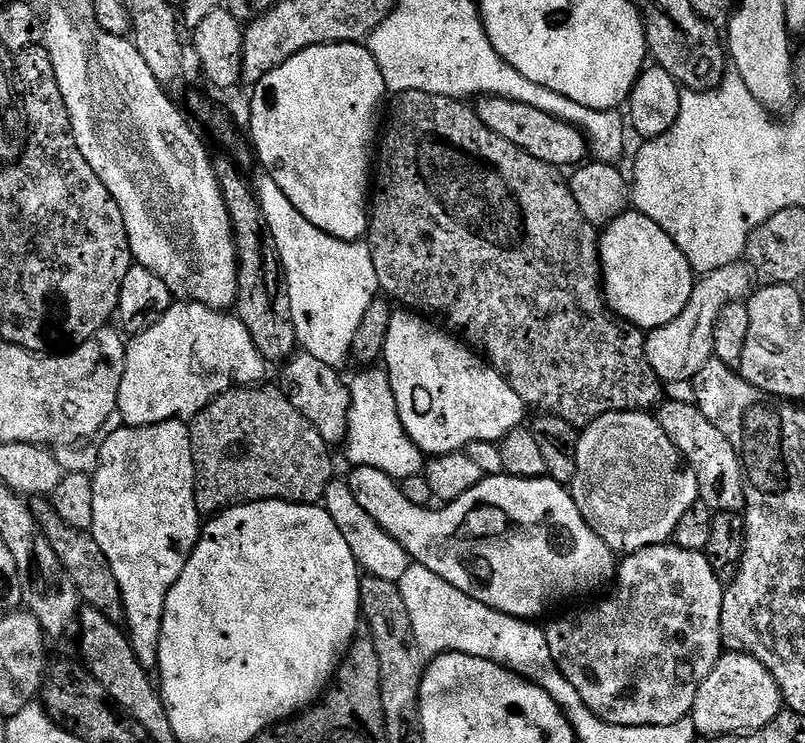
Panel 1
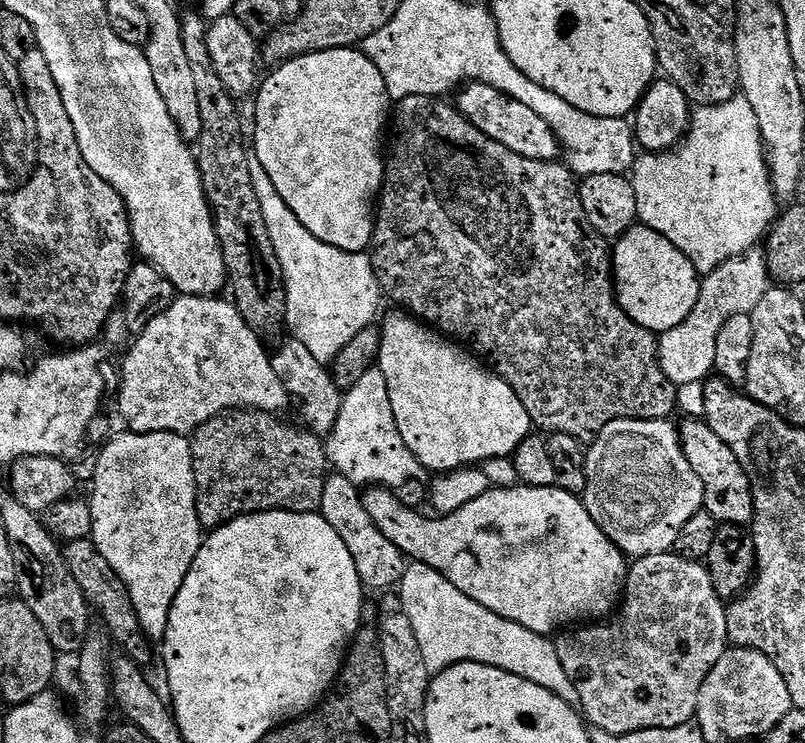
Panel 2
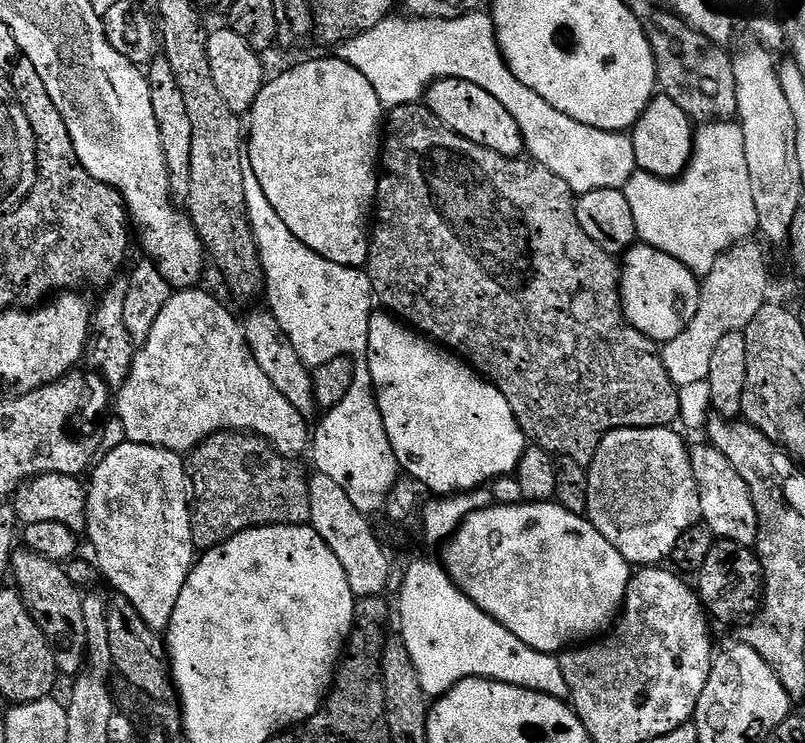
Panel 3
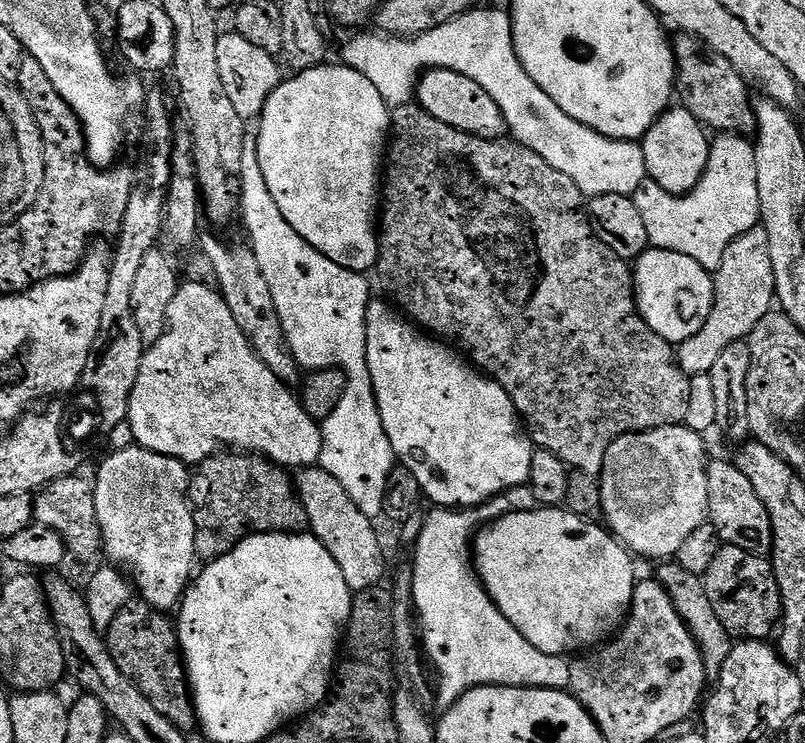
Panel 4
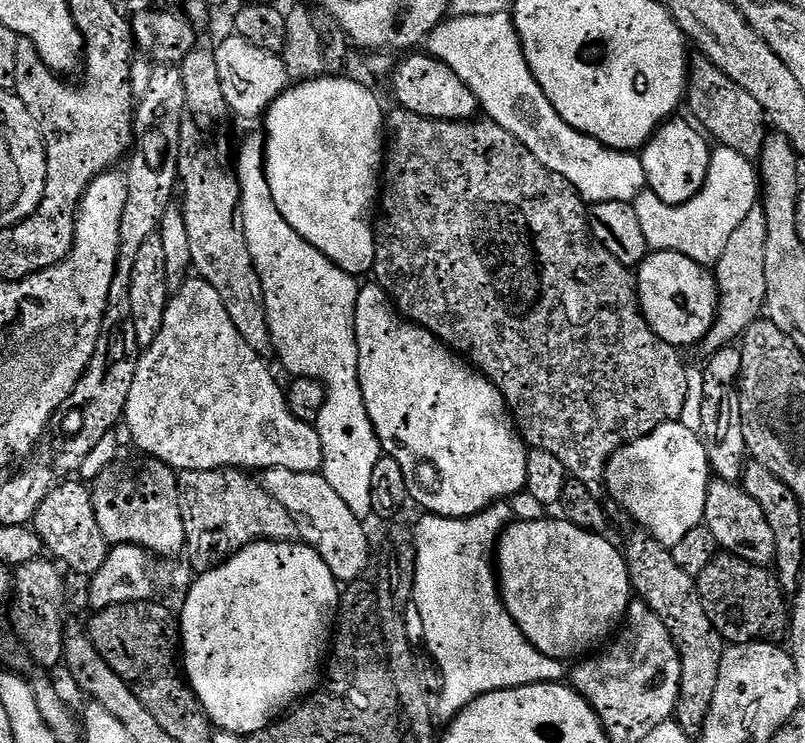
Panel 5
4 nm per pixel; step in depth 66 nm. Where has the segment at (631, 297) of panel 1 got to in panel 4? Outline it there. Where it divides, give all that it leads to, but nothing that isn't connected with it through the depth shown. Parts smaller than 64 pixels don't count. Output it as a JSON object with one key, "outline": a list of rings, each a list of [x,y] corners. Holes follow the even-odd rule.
{"outline":[[[649,247],[634,261],[634,291],[642,319],[669,344],[679,346],[694,338],[712,313],[714,276],[686,254]]]}

